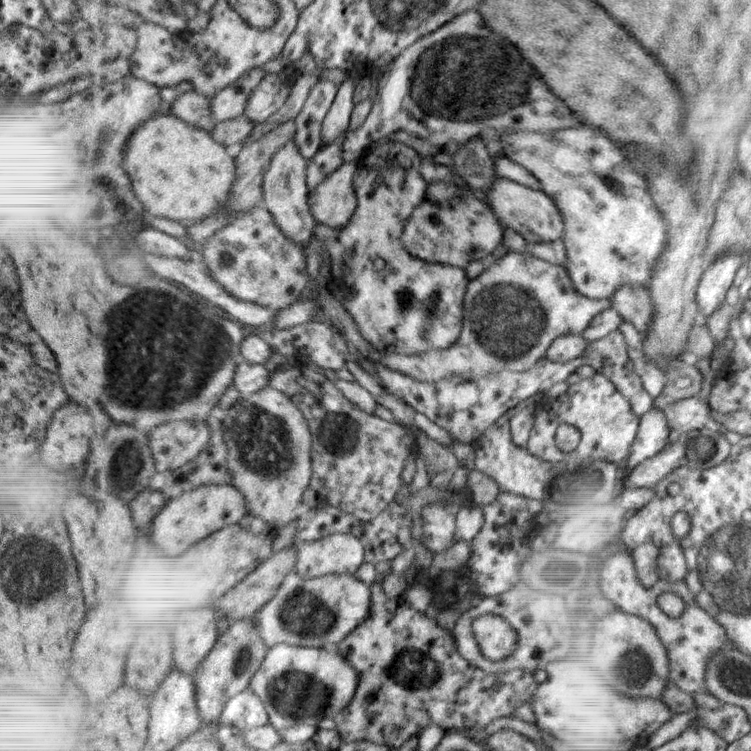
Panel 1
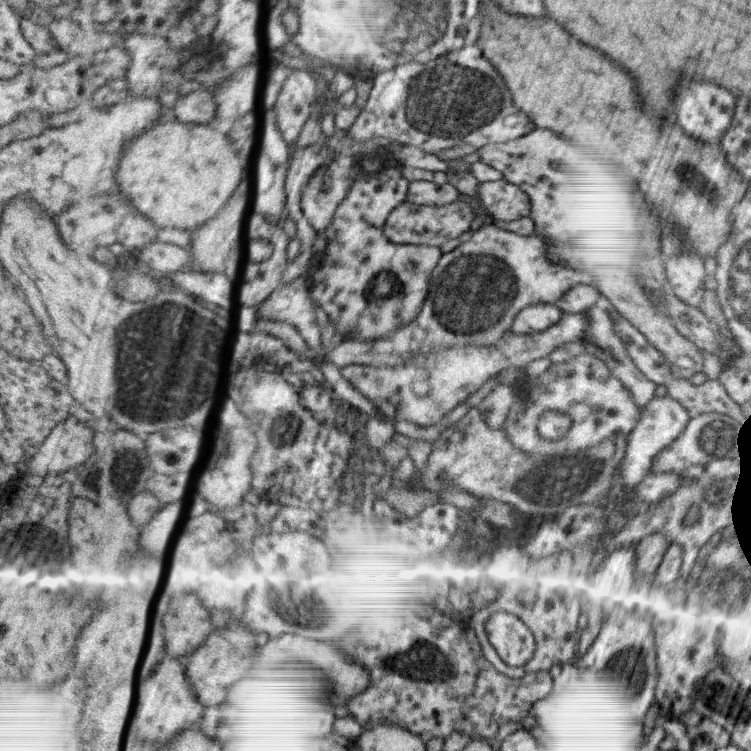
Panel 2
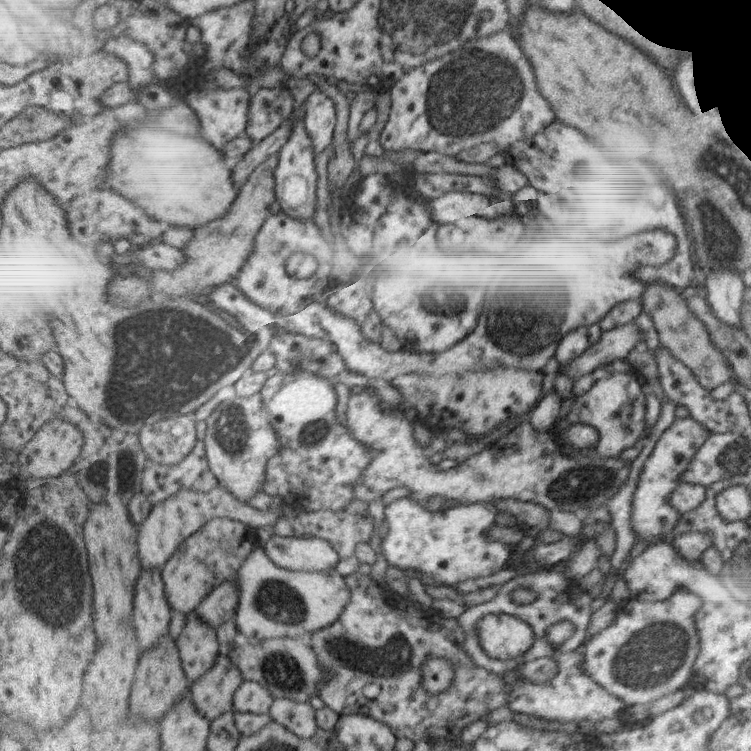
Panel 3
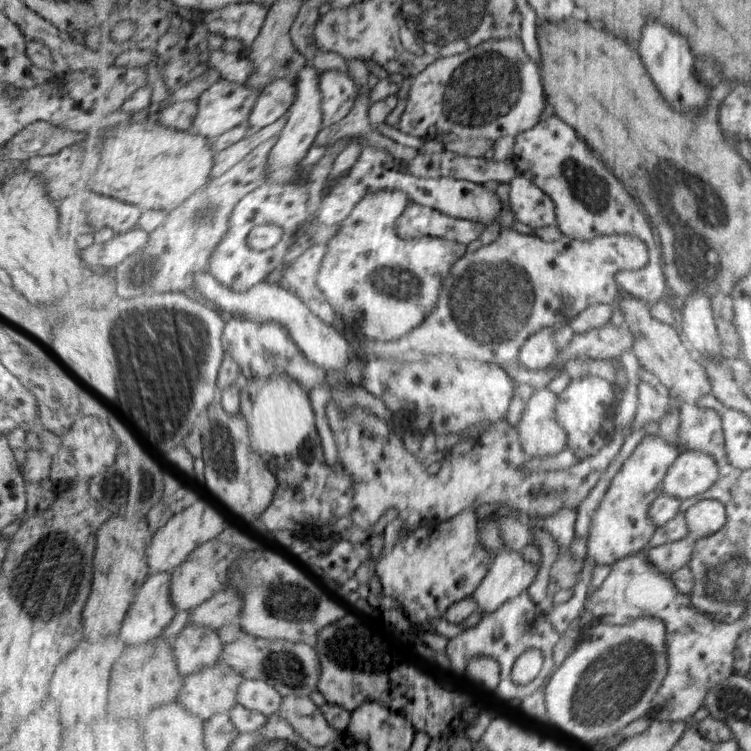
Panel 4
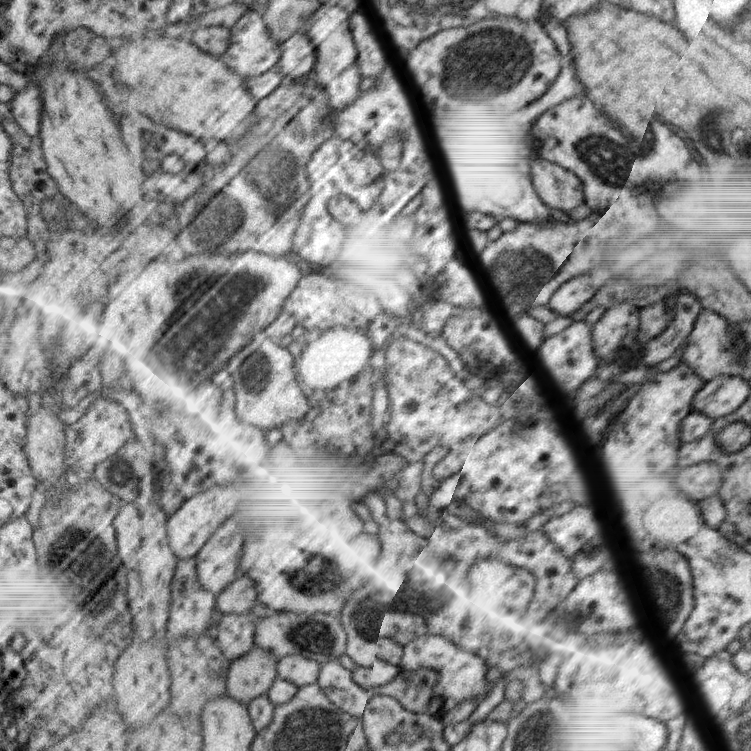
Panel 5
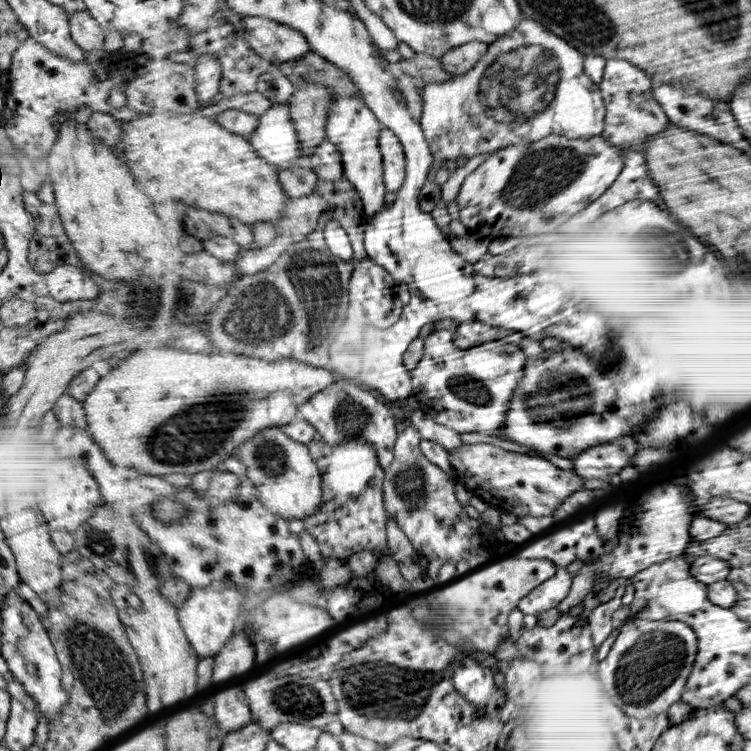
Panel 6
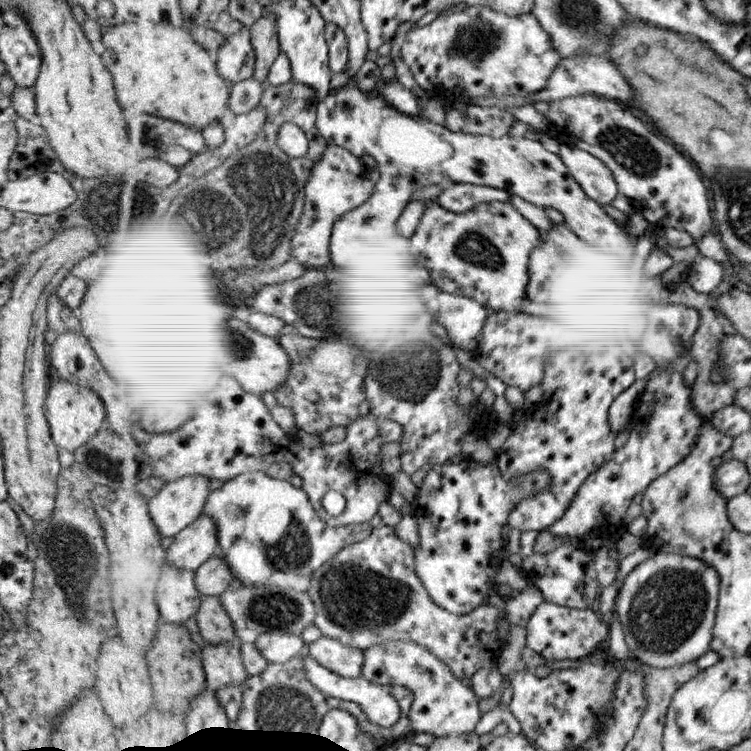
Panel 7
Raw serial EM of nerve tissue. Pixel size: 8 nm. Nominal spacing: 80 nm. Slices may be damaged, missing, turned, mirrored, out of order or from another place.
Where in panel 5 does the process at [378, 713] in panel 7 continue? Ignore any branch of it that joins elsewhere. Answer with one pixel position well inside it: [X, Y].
[338, 680]

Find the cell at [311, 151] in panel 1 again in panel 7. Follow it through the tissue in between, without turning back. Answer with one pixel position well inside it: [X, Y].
[338, 45]

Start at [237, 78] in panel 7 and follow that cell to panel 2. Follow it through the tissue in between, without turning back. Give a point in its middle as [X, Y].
[243, 93]

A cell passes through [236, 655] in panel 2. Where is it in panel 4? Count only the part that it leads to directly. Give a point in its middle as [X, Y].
[213, 692]

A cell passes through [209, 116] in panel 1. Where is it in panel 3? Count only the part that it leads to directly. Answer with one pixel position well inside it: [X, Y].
[181, 119]

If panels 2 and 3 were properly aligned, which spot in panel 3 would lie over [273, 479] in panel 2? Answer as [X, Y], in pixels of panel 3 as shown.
[291, 485]

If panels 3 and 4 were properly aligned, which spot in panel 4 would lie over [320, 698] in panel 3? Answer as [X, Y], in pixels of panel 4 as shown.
[332, 702]

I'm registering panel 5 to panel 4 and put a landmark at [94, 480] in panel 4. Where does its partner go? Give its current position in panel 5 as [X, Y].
[104, 461]

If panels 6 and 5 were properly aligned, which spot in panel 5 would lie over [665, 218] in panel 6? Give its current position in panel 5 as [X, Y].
[610, 125]

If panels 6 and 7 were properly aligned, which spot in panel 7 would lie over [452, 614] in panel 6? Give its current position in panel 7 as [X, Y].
[438, 524]

